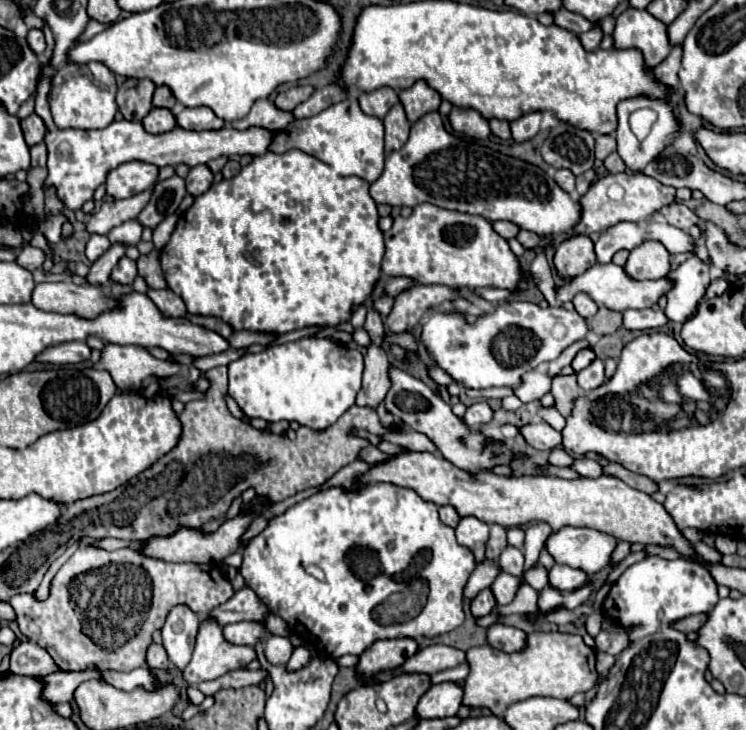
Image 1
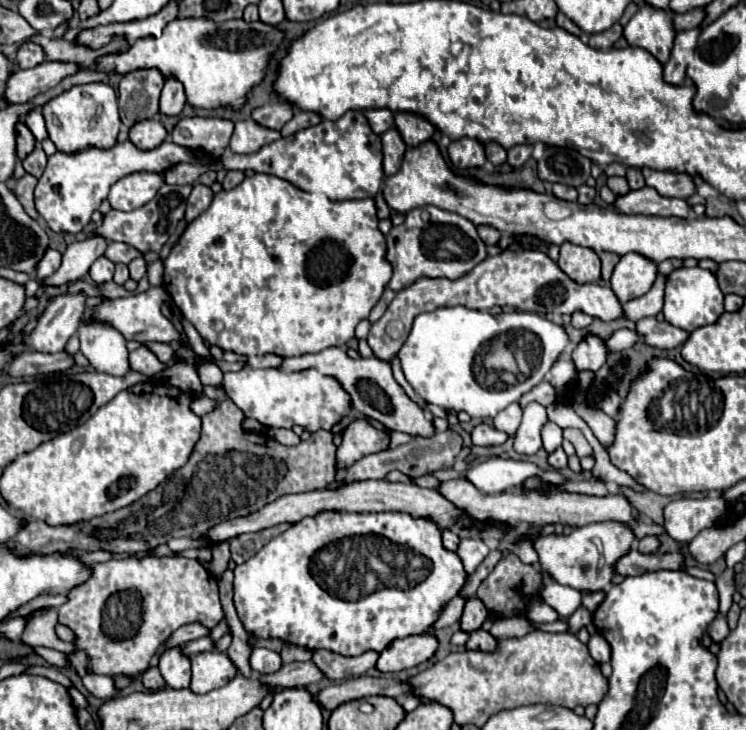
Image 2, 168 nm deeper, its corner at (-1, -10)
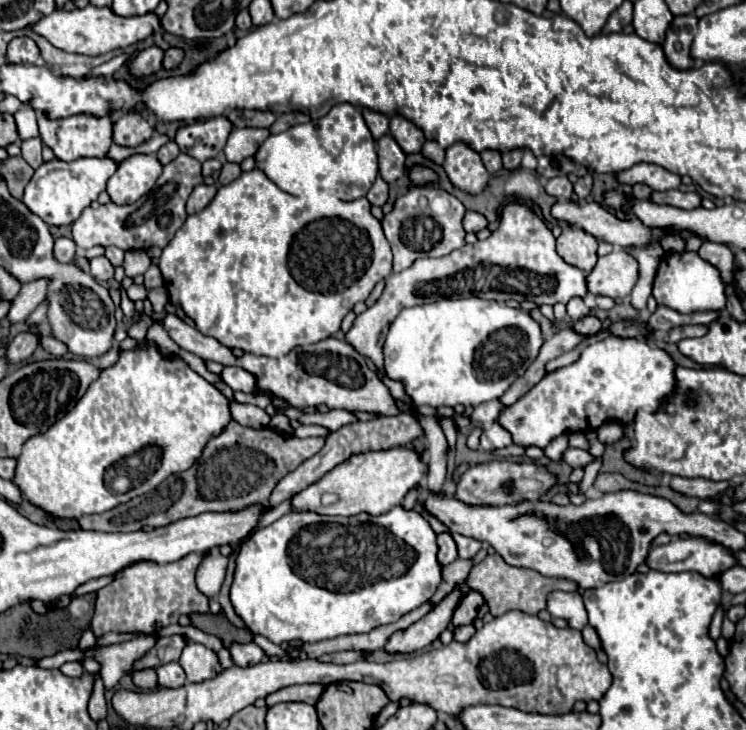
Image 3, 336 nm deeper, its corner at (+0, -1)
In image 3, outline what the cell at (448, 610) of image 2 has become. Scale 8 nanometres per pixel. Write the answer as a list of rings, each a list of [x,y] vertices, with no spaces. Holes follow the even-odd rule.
[[[424,603],[418,609],[414,609],[412,613],[408,613],[406,617],[398,619],[396,623],[372,629],[370,633],[360,633],[360,635],[342,635],[342,637],[334,637],[334,639],[324,639],[318,643],[308,643],[304,645],[304,651],[308,653],[308,657],[316,659],[324,653],[336,653],[336,651],[360,651],[360,653],[372,653],[384,647],[384,643],[388,641],[388,637],[394,631],[406,629],[408,625],[412,625],[414,621],[422,619],[426,613],[430,613],[430,609],[434,607],[434,603]]]

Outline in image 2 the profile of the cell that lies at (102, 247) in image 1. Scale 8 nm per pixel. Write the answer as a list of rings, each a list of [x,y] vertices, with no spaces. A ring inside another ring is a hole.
[[[105,256],[97,258],[89,270],[91,278],[95,284],[103,284],[103,282],[109,282],[113,280],[113,270],[115,270],[115,264],[111,260],[107,260]]]

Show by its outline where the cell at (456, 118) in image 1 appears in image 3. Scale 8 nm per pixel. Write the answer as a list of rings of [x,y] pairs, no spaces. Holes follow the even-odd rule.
[[[462,141],[446,149],[444,169],[452,183],[466,193],[480,193],[488,183],[488,171],[480,159],[480,153]]]

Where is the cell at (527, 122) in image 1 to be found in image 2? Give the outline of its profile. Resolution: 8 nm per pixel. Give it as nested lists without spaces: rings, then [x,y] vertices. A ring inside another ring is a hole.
[[[525,144],[525,146],[513,146],[509,152],[507,152],[507,164],[511,164],[513,168],[521,168],[529,158],[531,158],[531,150],[533,146]]]

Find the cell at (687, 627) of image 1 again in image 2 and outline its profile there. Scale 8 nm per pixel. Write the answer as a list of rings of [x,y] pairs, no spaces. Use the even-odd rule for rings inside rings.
[[[715,618],[713,622],[711,622],[711,626],[709,626],[709,636],[713,638],[713,642],[721,642],[721,640],[725,640],[727,638],[727,634],[729,634],[729,624],[727,624],[727,618]]]

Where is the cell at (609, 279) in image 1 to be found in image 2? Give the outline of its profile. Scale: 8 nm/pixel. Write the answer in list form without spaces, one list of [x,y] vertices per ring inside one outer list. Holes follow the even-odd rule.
[[[531,248],[503,250],[497,256],[487,256],[471,272],[457,280],[449,278],[419,278],[411,286],[399,290],[389,304],[387,312],[371,324],[367,344],[373,350],[373,356],[389,362],[397,356],[399,346],[403,346],[411,322],[417,314],[435,310],[439,306],[471,306],[473,310],[489,310],[493,306],[513,306],[523,312],[537,314],[573,314],[585,312],[593,318],[615,320],[621,318],[621,304],[611,294],[609,286],[601,284],[577,284],[573,282],[559,266],[549,258],[549,254]]]

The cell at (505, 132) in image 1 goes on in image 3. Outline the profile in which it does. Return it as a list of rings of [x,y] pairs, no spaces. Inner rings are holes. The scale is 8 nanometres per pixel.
[[[486,149],[486,151],[482,151],[480,155],[482,155],[482,161],[484,161],[484,165],[486,165],[486,169],[488,169],[490,173],[496,173],[496,171],[502,169],[502,157],[500,157],[498,151]]]

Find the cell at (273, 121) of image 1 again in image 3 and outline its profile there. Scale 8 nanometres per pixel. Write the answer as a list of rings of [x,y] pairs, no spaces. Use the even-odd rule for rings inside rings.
[[[258,127],[232,129],[232,133],[226,141],[226,147],[224,147],[224,157],[228,161],[240,163],[242,159],[252,157],[268,135],[270,135],[268,129],[258,129]]]

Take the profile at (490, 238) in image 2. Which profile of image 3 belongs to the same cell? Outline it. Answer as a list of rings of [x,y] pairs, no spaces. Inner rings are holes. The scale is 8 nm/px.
[[[468,211],[466,213],[466,217],[464,217],[464,229],[470,233],[478,233],[478,231],[482,231],[482,229],[486,229],[488,227],[488,221],[486,221],[486,217],[484,215],[480,215],[480,213],[474,213],[474,211]]]

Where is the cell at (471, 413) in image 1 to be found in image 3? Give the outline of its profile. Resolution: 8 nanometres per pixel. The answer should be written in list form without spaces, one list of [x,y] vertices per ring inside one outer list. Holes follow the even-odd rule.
[[[492,423],[488,429],[484,429],[482,437],[480,437],[480,447],[484,451],[492,451],[492,449],[500,449],[510,445],[510,433],[506,433],[506,429],[502,429],[502,425]]]

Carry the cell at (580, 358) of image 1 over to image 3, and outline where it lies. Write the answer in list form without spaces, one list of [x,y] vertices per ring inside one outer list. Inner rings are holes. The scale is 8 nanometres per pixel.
[[[582,317],[574,323],[574,329],[578,329],[578,333],[584,337],[592,337],[602,329],[602,321],[598,317]]]

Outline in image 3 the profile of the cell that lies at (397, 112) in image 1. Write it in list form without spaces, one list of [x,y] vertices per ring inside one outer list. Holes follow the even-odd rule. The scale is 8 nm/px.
[[[388,133],[382,135],[378,139],[378,169],[386,183],[392,183],[404,175],[404,161],[406,155],[394,141],[394,137]]]

